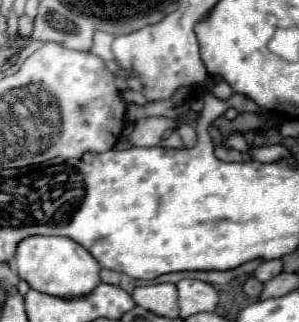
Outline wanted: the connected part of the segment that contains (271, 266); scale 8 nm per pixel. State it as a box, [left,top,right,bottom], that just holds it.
[255,260,283,282]

